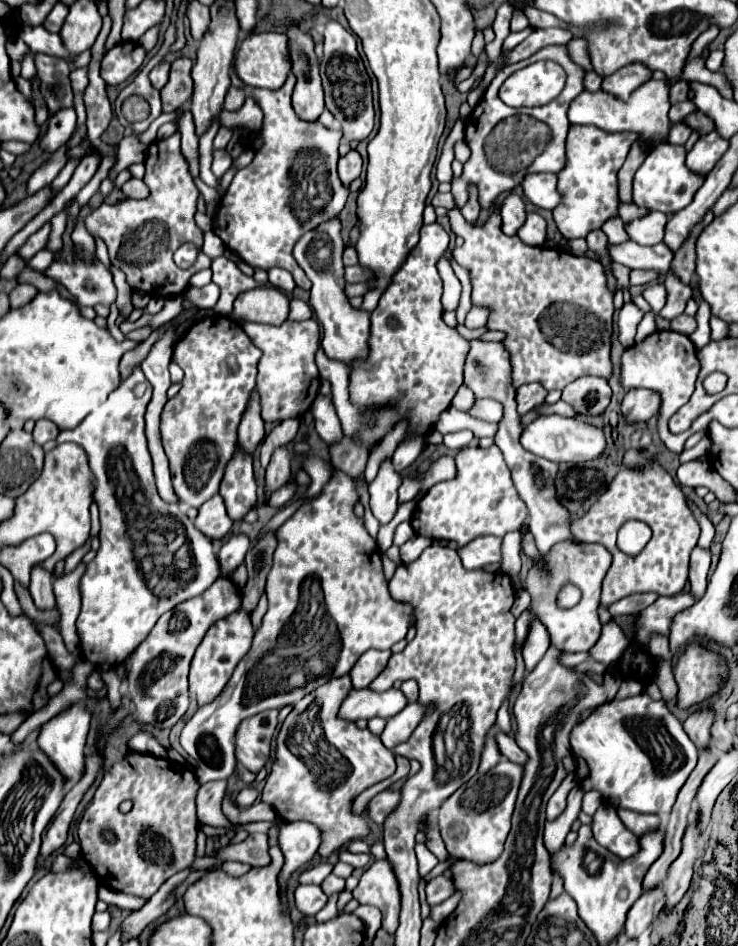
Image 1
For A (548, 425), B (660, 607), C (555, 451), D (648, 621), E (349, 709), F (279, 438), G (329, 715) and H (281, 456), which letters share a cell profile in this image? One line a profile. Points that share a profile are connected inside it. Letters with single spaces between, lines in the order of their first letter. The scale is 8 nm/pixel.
A C
B D
E
F
G
H

